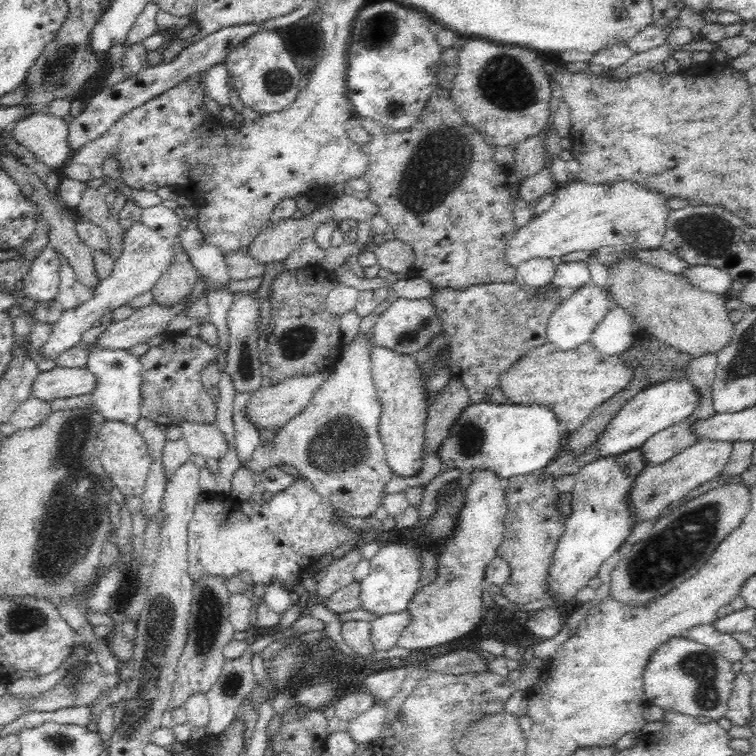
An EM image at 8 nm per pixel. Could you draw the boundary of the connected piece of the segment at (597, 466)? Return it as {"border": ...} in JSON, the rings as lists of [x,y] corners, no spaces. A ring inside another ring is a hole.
{"border":[[[637,448],[630,452],[600,457],[590,464],[584,464],[573,475],[575,484],[571,492],[572,513],[567,518],[564,535],[553,552],[547,579],[549,590],[546,593],[555,596],[556,602],[551,607],[536,610],[533,615],[527,616],[525,625],[532,634],[543,640],[554,638],[558,634],[565,622],[559,608],[570,602],[576,592],[586,587],[588,581],[598,575],[602,562],[618,552],[632,533],[637,520],[629,508],[628,492],[636,476],[647,465],[642,449]]]}

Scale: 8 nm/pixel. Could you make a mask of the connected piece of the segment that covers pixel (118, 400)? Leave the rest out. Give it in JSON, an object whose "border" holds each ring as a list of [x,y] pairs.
{"border":[[[81,344],[88,351],[87,369],[96,375],[96,388],[92,390],[92,404],[94,410],[100,411],[108,421],[122,421],[128,425],[135,425],[141,416],[141,364],[139,357],[128,350],[109,348],[95,348],[93,344]]]}

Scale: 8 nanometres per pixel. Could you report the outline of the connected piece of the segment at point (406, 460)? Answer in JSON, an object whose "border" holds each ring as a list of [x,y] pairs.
{"border":[[[374,346],[370,352],[372,378],[381,404],[378,429],[384,443],[387,463],[397,476],[414,477],[422,470],[422,450],[424,450],[428,408],[428,395],[420,375],[421,370],[417,367],[414,354],[394,352],[381,346]]]}

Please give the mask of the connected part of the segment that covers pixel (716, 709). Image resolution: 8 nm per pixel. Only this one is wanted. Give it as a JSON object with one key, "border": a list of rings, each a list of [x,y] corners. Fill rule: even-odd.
{"border":[[[676,636],[650,656],[643,672],[643,689],[649,704],[688,716],[708,716],[718,720],[725,716],[732,694],[735,664],[689,637]]]}

